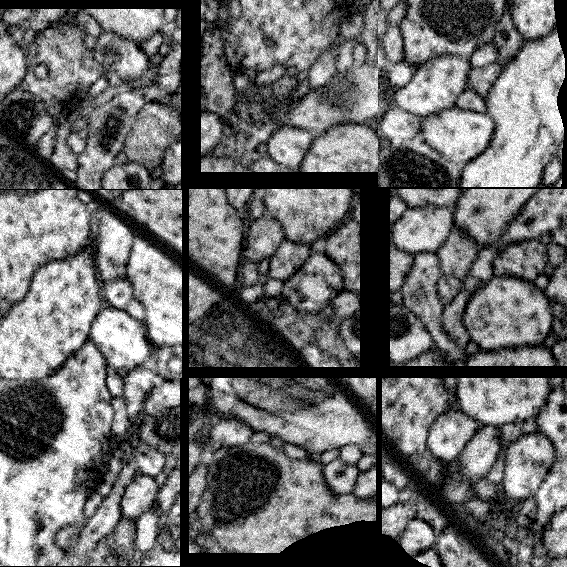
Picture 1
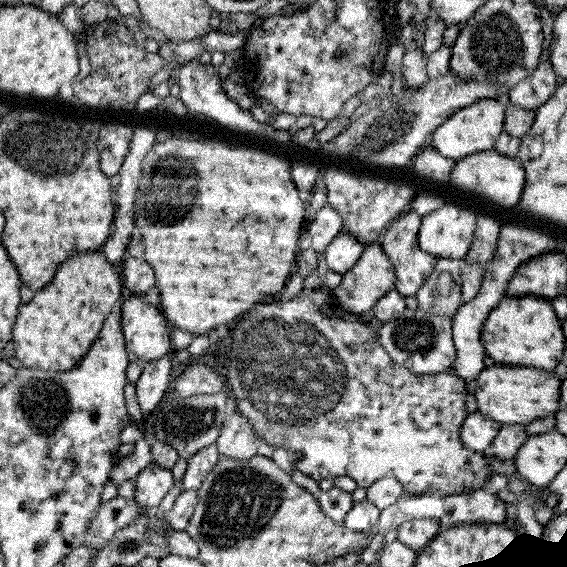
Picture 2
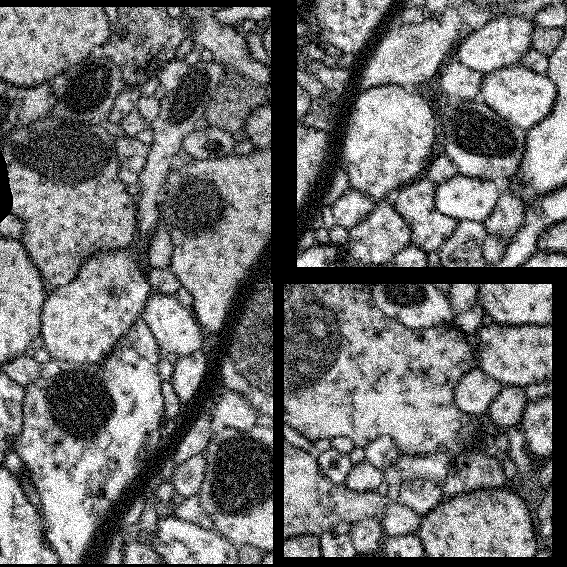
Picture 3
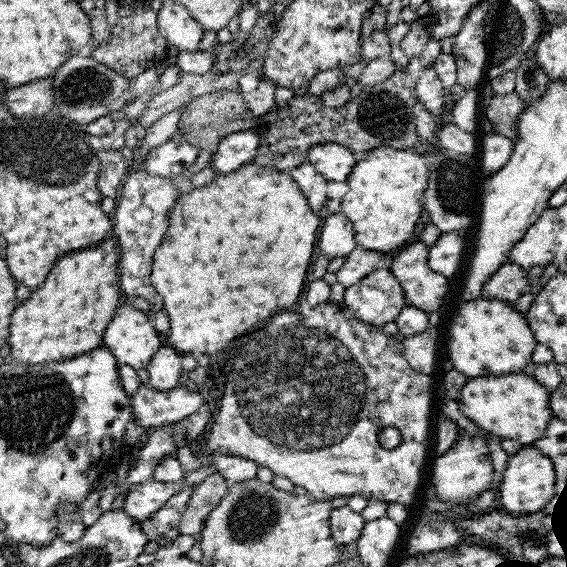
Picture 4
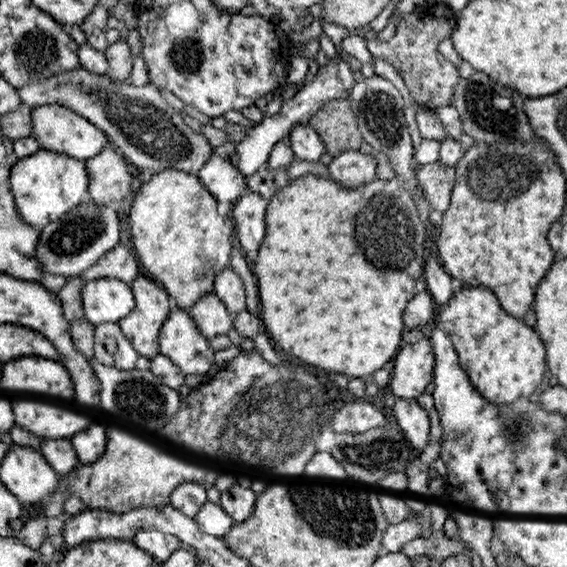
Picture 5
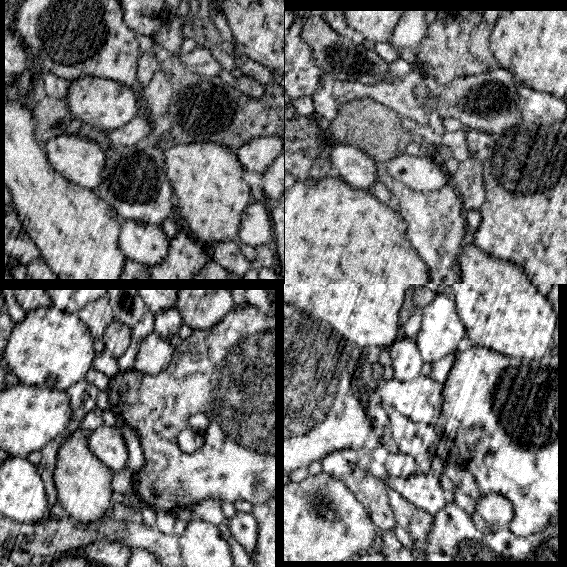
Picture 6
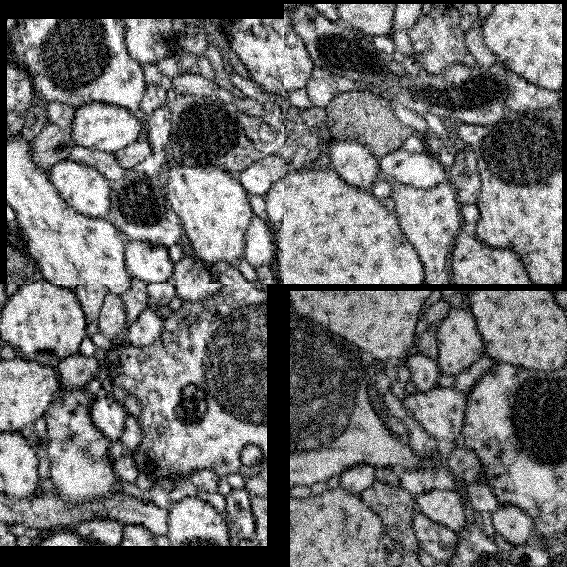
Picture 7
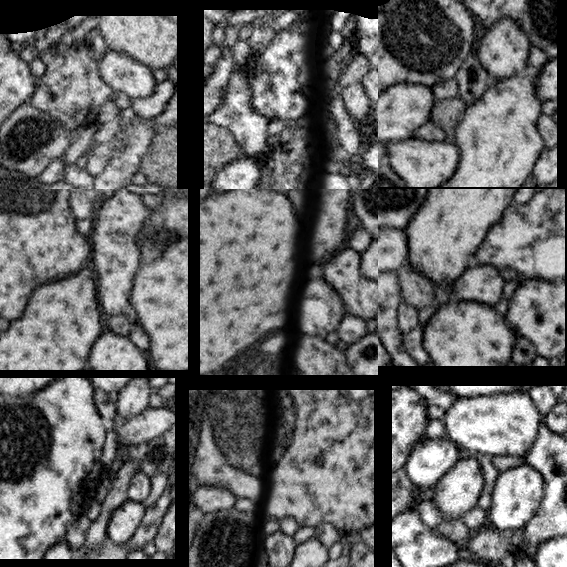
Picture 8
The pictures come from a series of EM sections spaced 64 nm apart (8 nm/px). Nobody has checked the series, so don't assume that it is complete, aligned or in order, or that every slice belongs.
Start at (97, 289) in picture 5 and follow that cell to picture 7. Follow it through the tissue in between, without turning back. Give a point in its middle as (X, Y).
(146, 262)

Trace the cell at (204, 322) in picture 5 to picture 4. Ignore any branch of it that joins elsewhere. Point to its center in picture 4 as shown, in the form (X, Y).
(360, 263)

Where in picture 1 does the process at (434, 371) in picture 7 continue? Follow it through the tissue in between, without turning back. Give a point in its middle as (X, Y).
(138, 382)

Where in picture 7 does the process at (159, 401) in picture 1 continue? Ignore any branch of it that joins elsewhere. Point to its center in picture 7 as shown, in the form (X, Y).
(439, 411)

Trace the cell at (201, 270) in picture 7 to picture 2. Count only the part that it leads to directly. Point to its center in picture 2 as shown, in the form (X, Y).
(412, 269)

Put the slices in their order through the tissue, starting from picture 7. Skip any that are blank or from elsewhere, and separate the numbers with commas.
7, 6, 4, 8, 1, 3, 2, 5

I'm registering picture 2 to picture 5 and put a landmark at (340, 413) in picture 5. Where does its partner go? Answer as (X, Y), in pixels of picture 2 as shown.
(222, 370)

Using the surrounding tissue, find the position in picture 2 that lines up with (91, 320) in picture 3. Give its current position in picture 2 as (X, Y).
(60, 325)

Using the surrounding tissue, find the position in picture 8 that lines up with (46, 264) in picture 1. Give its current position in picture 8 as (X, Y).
(48, 286)

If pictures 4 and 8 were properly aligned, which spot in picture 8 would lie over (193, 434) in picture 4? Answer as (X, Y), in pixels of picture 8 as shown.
(161, 453)

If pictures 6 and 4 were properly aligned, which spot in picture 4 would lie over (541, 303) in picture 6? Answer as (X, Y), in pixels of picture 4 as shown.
(22, 308)

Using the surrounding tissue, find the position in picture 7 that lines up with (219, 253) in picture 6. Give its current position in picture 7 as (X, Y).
(222, 277)

